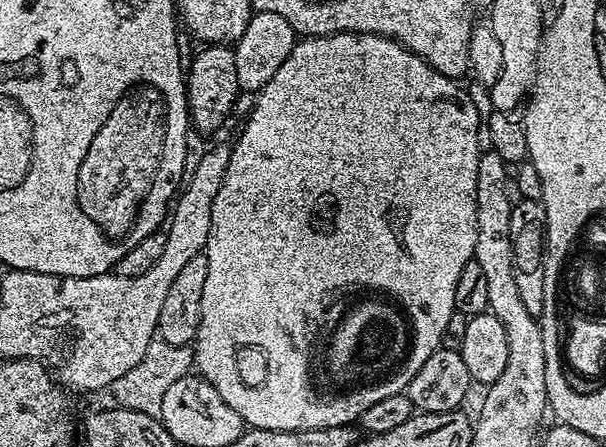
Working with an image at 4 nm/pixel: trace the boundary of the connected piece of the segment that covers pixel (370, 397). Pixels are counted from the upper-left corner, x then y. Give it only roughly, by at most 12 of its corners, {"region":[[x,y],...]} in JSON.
{"region":[[386,36],[299,39],[212,202],[202,379],[326,428],[306,308],[378,284],[442,347],[477,102]]}

